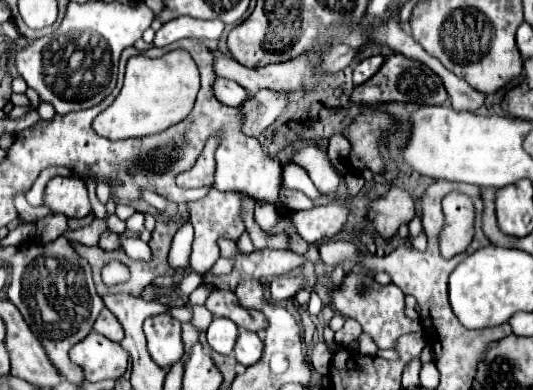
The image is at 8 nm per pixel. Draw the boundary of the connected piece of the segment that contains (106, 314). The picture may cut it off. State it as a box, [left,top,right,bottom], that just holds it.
[93,308,123,342]

